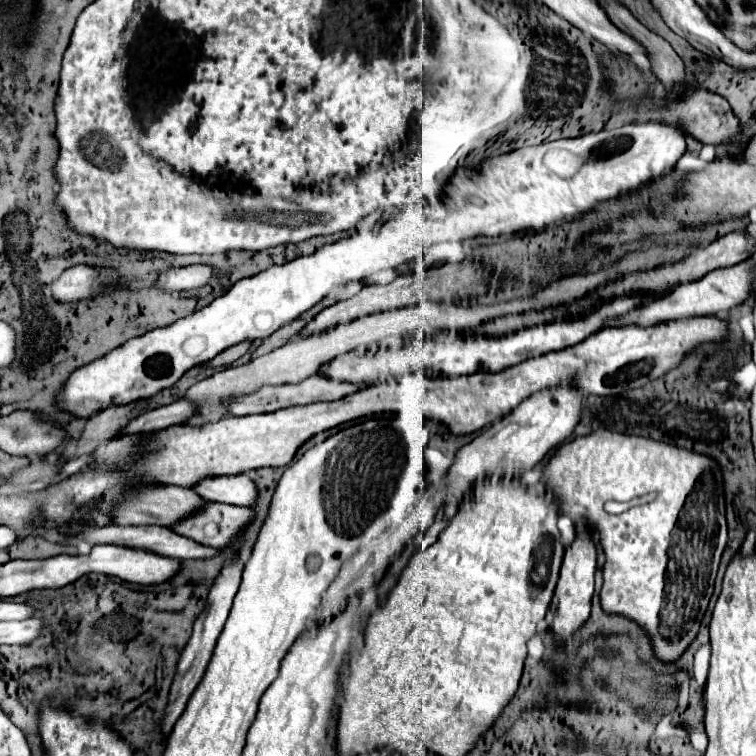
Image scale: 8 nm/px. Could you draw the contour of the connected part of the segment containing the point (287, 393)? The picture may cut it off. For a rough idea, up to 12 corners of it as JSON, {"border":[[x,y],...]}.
{"border":[[310,376],[234,400],[230,414],[264,414],[330,402],[366,386]]}

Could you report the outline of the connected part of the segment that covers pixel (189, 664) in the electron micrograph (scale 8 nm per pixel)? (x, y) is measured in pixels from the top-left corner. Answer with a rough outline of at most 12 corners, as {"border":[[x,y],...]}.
{"border":[[244,554],[226,558],[178,662],[164,734],[186,708],[240,586]]}

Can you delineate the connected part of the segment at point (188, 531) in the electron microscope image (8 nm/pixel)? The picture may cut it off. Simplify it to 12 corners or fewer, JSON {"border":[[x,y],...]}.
{"border":[[222,502],[176,522],[172,530],[224,548],[252,518],[250,508]]}

